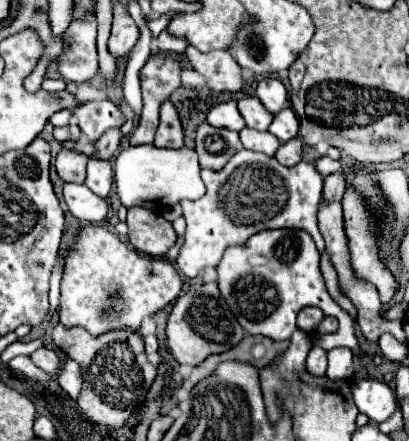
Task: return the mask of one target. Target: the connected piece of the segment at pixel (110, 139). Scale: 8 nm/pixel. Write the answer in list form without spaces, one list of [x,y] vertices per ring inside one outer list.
[[[109,129],[109,131],[97,141],[97,151],[99,151],[99,155],[95,155],[95,157],[97,157],[97,159],[111,159],[111,157],[115,157],[117,149],[121,147],[121,141],[123,141],[121,129]]]

